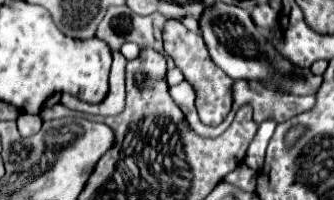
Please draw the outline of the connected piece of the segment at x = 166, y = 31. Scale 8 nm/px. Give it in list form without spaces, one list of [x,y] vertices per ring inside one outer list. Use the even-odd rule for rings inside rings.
[[[171,19],[163,25],[163,43],[165,43],[165,51],[173,57],[175,65],[183,71],[185,79],[193,85],[193,89],[197,93],[195,105],[197,105],[201,121],[205,125],[219,125],[231,109],[231,83],[233,83],[233,79],[227,77],[219,67],[215,67],[201,35],[187,31],[179,21]]]

